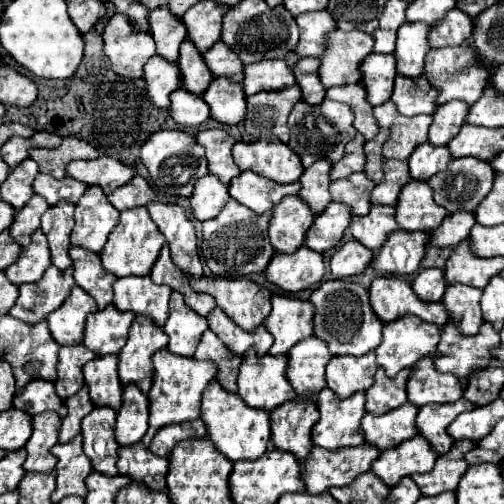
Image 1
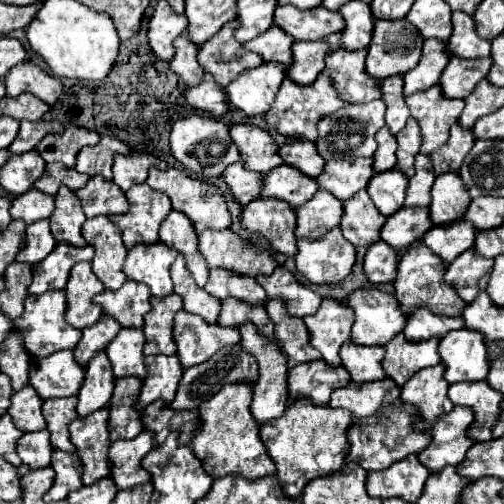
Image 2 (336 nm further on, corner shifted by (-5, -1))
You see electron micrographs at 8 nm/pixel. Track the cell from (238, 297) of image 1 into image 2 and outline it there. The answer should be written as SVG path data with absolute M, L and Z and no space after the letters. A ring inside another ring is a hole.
M231 229L203 231L199 235L199 251L209 267L225 267L249 277L255 277L257 273L271 275L277 267L277 261L267 249L243 239Z

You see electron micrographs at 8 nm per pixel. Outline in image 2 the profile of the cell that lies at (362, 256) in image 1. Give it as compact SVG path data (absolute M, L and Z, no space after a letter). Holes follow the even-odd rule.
M377 241L367 249L363 269L367 279L375 285L393 283L397 277L397 263L399 263L397 251L389 247L385 241Z

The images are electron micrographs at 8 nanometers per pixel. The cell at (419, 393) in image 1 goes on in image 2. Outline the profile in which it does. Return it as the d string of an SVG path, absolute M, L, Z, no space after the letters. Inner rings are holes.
M457 329L449 331L439 343L439 353L447 365L445 379L449 383L459 381L483 381L489 371L485 337L479 331Z

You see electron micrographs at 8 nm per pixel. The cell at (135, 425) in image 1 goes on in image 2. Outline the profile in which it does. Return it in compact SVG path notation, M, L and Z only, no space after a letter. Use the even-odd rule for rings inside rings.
M149 355L145 359L147 377L137 399L137 407L143 409L149 403L163 399L169 403L175 397L177 385L183 375L183 367L177 355Z

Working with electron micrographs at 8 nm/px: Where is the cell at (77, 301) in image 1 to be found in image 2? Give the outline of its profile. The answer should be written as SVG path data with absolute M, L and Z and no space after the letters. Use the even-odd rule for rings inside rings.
M89 261L77 263L71 269L69 283L65 287L65 291L67 291L65 319L77 329L85 329L85 327L97 323L103 313L101 313L101 307L93 303L93 297L97 293L101 293L103 289L105 289L103 283L91 271L91 263Z

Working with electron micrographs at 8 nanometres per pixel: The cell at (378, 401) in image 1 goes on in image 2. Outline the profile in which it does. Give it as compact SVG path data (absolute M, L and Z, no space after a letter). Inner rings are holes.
M403 333L395 335L387 345L387 353L383 359L383 369L387 377L391 377L395 383L403 385L407 383L421 367L431 367L441 363L439 357L439 339L431 337L427 341L407 341Z

